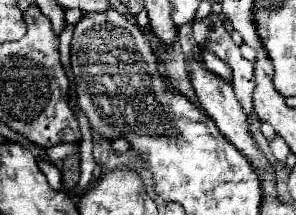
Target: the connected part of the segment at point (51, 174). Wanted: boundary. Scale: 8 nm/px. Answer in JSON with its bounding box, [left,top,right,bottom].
[38,160,62,190]

